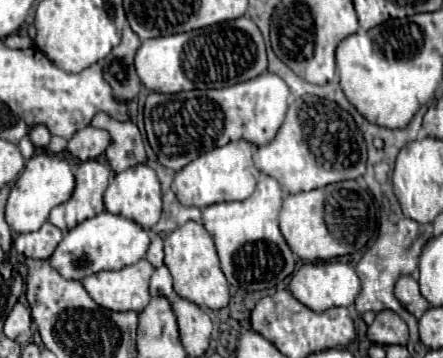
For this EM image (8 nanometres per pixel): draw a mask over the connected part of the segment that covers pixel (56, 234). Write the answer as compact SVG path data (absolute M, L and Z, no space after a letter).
M45 222L37 232L19 234L13 242L15 250L19 254L25 254L27 258L51 258L53 250L59 246L63 234L57 226Z

